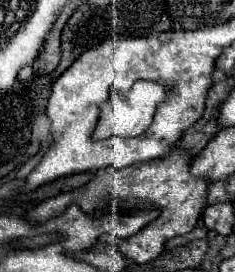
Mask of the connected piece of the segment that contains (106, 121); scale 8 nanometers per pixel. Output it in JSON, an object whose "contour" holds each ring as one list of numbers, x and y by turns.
{"contour":[[137,80,137,84,131,88,131,92,111,92,111,98,99,106,99,122,93,132,93,140,97,138,135,138,141,136,153,122,153,114,157,110,157,104,161,104,169,94,169,88,159,82,147,82]]}

